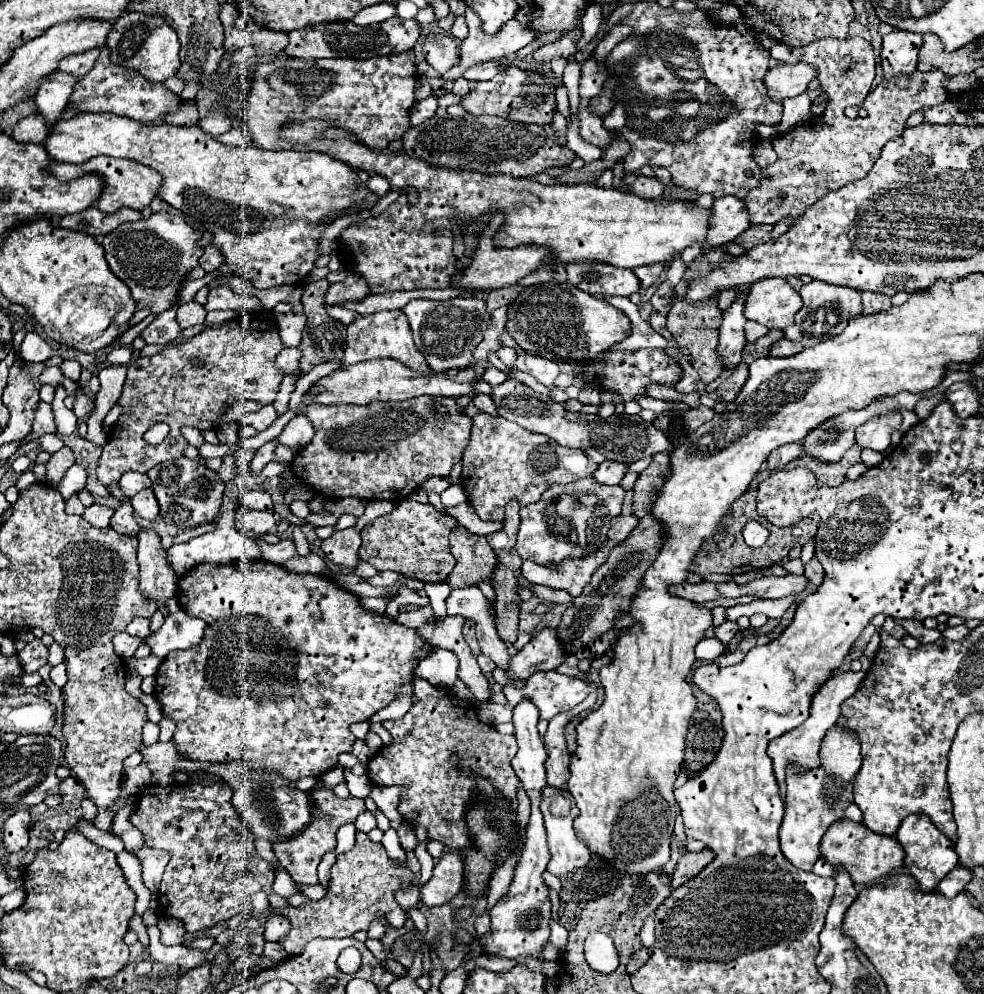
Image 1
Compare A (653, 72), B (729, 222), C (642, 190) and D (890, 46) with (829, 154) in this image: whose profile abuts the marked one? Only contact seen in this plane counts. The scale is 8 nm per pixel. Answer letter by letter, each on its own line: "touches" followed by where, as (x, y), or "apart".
A: touches (757, 186)
B: touches (748, 212)
C: apart
D: touches (900, 74)

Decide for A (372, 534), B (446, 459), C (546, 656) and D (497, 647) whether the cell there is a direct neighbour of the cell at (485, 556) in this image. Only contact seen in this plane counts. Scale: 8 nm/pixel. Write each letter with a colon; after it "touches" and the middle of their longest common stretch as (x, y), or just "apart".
A: touches (451, 552)
B: apart
C: apart
D: touches (464, 586)

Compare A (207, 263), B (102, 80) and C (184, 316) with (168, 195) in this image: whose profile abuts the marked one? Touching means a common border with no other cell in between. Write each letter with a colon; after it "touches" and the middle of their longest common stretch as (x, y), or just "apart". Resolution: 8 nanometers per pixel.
A: touches (218, 250)
B: touches (121, 116)
C: apart

